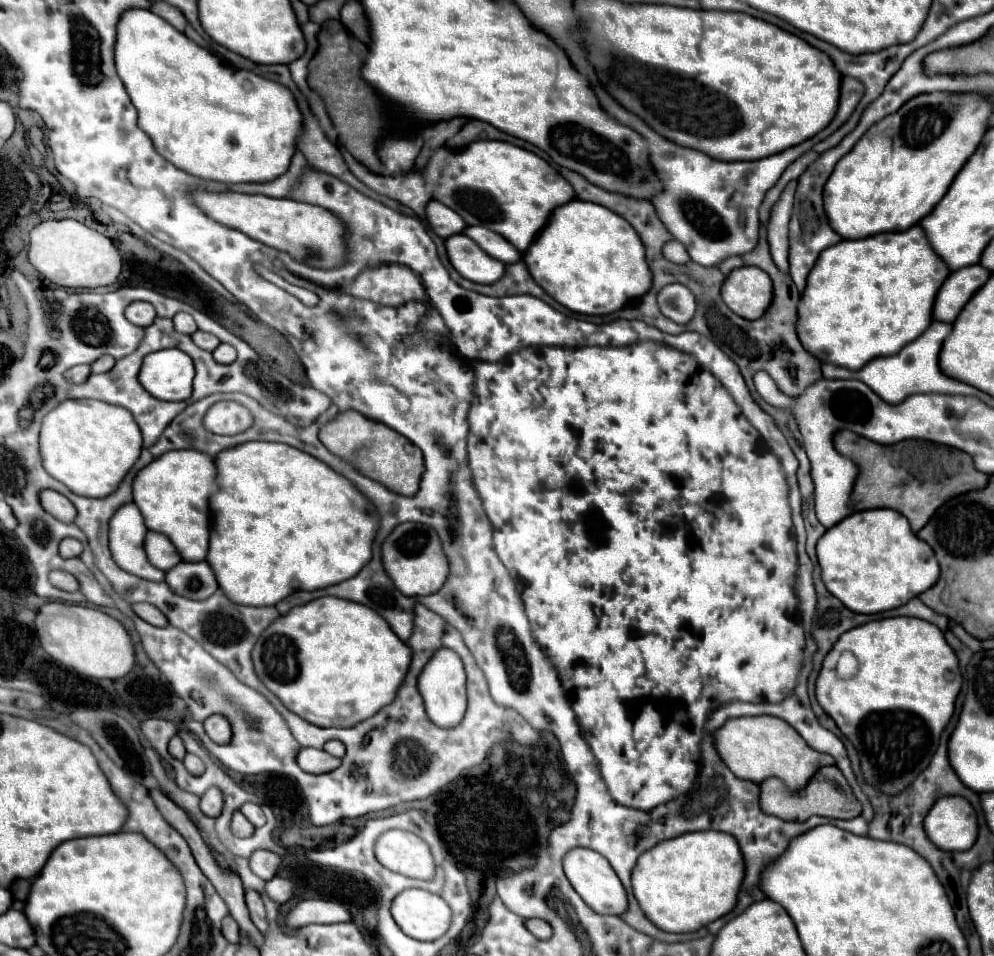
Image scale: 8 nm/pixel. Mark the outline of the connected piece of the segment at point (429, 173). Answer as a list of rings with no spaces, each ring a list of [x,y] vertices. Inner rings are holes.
[[[478,140],[462,152],[440,148],[422,174],[430,184],[434,200],[456,210],[468,226],[482,224],[498,232],[520,252],[526,252],[536,240],[554,208],[576,198],[568,180],[554,166],[510,142]]]

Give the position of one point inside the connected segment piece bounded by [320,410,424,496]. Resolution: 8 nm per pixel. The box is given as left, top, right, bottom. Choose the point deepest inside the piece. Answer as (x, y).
(381, 453)

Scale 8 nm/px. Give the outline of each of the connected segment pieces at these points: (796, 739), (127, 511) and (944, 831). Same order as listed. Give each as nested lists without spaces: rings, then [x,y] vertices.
[[[772,716],[732,718],[720,730],[714,732],[714,738],[716,750],[726,762],[726,766],[732,768],[738,778],[758,784],[770,776],[776,776],[784,780],[790,790],[800,790],[808,784],[808,780],[816,774],[818,768],[834,764],[832,756],[816,752],[804,742],[804,738],[800,738],[794,728],[790,728],[790,724]]]
[[[134,502],[124,504],[110,520],[110,550],[120,564],[130,574],[136,574],[138,578],[152,580],[152,582],[164,582],[166,572],[152,566],[146,552],[144,552],[144,538],[146,538],[146,524],[142,518],[142,512],[138,512],[138,506]]]
[[[942,796],[924,820],[928,838],[942,850],[968,850],[978,836],[978,816],[962,796]]]

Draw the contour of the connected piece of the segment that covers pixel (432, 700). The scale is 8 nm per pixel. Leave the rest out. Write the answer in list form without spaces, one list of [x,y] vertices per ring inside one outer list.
[[[440,648],[432,660],[426,664],[426,668],[422,670],[420,678],[418,678],[418,690],[424,698],[424,706],[426,712],[430,716],[430,720],[440,726],[440,728],[454,728],[462,722],[464,714],[466,714],[466,672],[464,672],[464,664],[460,660],[460,656],[456,656],[456,652],[448,650],[448,648]]]

